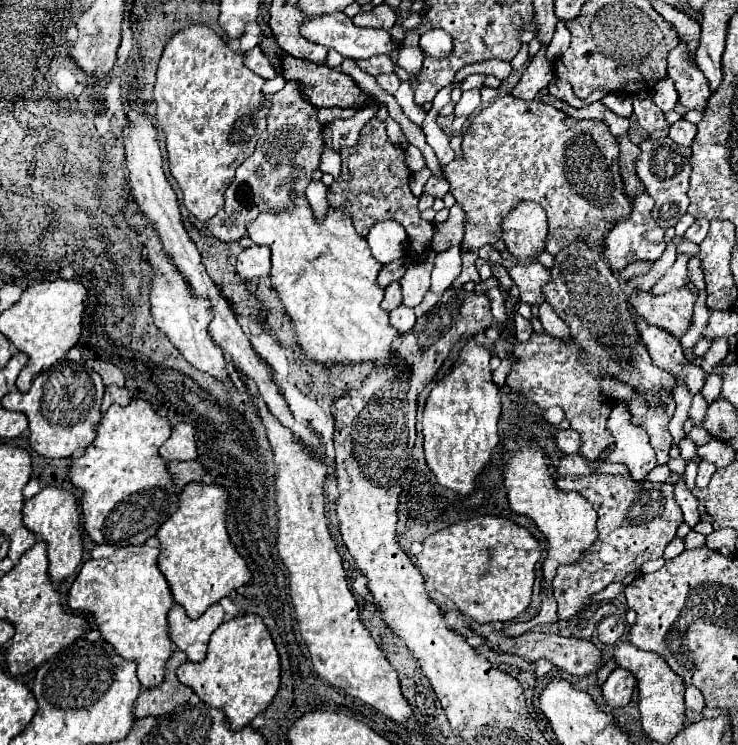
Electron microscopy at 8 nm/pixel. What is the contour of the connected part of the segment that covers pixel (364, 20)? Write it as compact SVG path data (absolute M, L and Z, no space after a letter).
M380 4L376 6L372 12L360 12L358 16L354 16L354 26L360 28L382 28L382 30L390 30L396 24L396 12L388 6L388 4Z

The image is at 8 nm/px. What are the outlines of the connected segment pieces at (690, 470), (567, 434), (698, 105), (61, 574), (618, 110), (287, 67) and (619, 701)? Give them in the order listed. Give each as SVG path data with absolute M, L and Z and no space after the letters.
M698 458L695 461L689 461L686 470L684 472L685 483L687 487L692 490L695 487L695 479L697 475L698 464L701 461L701 458Z
M562 430L562 432L556 432L554 434L554 442L558 446L558 450L562 454L576 454L578 452L578 446L580 446L580 438L578 438L578 432L576 430Z
M678 44L668 54L668 76L676 84L678 102L688 110L704 110L710 98L706 76L698 70L696 62L686 58L686 46Z
M44 488L40 494L24 502L22 508L24 526L42 536L42 542L48 544L48 574L52 582L62 582L72 576L82 560L82 540L80 540L80 512L78 500L74 494L62 488Z
M610 92L602 98L602 104L618 116L630 118L632 114L632 96L626 92Z
M280 54L282 60L282 76L286 82L296 80L300 84L300 94L306 98L306 102L310 102L312 106L318 108L348 108L348 106L364 106L366 102L370 102L370 96L366 96L364 92L358 92L360 88L356 86L356 82L338 70L332 70L328 66L318 66L306 60L296 60L294 56L288 54Z
M616 668L602 684L602 698L612 708L624 708L632 698L634 686L636 686L636 678L628 670Z

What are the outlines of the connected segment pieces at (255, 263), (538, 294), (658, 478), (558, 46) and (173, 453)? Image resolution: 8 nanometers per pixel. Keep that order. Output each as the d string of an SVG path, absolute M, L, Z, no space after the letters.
M250 246L246 248L236 262L236 270L242 280L252 280L270 274L270 248L268 246Z
M528 260L528 262L514 262L514 266L508 270L510 278L518 286L520 292L520 302L526 302L530 306L542 304L542 282L548 282L550 272L538 262L538 260Z
M664 464L664 466L656 466L652 472L650 472L646 478L646 480L651 482L666 482L668 478L670 478L670 468L668 468L668 464Z
M560 20L560 22L556 24L556 34L554 34L554 38L552 38L550 46L546 48L546 58L550 60L550 64L554 64L556 56L560 56L560 54L568 48L568 44L566 44L566 42L570 42L570 32L566 32L564 22Z
M174 424L170 438L158 450L162 460L194 460L196 454L196 440L194 430L190 424Z

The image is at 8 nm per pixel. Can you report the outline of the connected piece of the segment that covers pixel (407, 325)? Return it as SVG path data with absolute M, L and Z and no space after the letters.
M398 306L396 310L390 312L390 326L398 330L398 334L406 334L416 322L416 314L414 314L414 308L408 308L408 306Z

